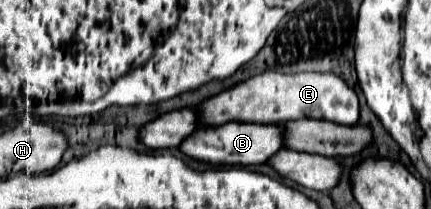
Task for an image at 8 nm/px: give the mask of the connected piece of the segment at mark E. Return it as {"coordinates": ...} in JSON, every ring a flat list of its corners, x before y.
{"coordinates":[[265,71,235,87,213,95,199,107,201,125,223,125,229,121,243,123,287,123,297,119,327,119,339,125,357,125,359,121,359,97,357,93,335,73,295,73,283,75]]}

